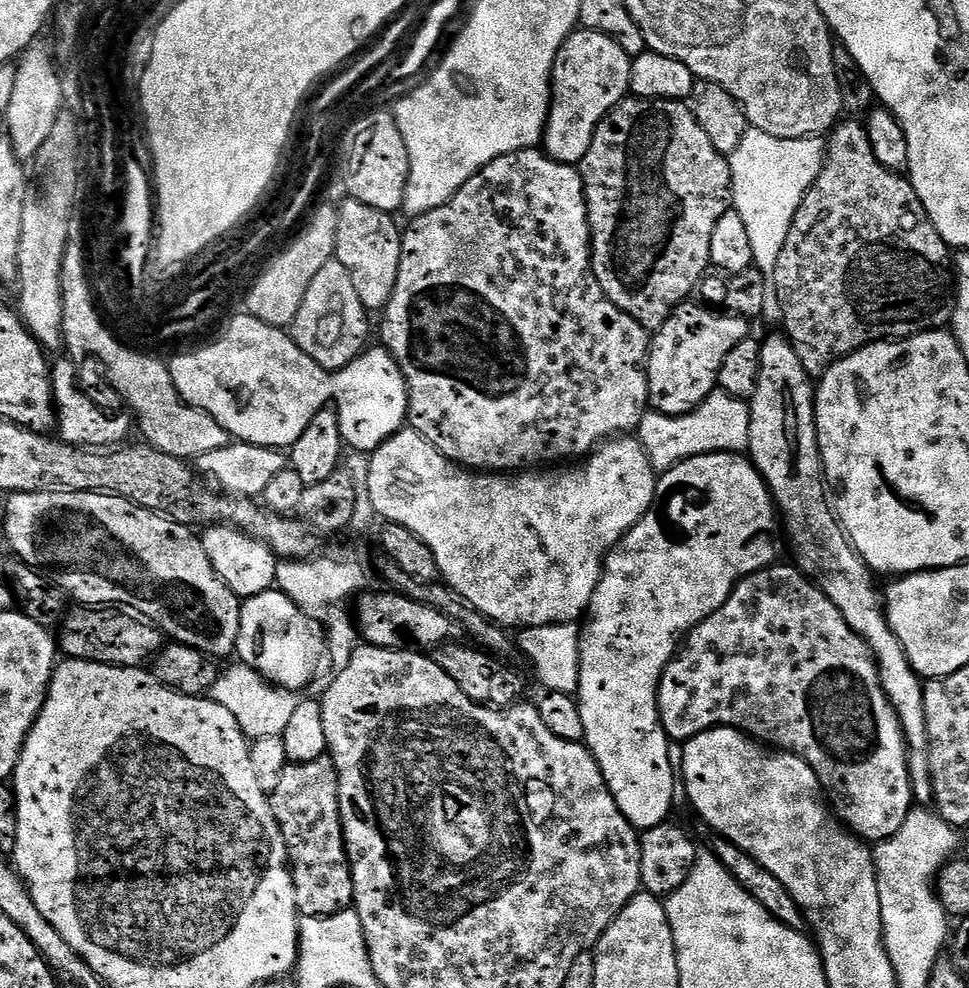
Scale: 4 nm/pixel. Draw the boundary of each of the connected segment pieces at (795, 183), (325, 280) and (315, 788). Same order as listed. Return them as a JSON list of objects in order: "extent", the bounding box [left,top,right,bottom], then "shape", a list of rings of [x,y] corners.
[{"extent":[730,127,826,274],"shape":[[[749,127],[742,142],[730,153],[732,165],[731,203],[746,224],[750,238],[752,262],[765,274],[778,266],[778,254],[792,225],[794,214],[810,186],[824,169],[826,144],[823,139],[804,136],[800,140],[774,138],[762,130]]]},{"extent":[290,258,370,370],"shape":[[[333,258],[314,274],[314,282],[310,282],[298,306],[298,314],[290,325],[290,335],[306,355],[318,362],[318,366],[329,370],[345,368],[365,351],[369,343],[368,318],[370,312],[358,298],[349,271]]]},{"extent":[270,755,354,917],"shape":[[[331,755],[314,758],[314,762],[289,762],[286,770],[282,770],[278,787],[270,793],[270,803],[284,839],[297,913],[301,917],[333,916],[349,911],[354,904],[348,893],[352,868],[348,865],[348,851],[344,845],[338,778]]]}]

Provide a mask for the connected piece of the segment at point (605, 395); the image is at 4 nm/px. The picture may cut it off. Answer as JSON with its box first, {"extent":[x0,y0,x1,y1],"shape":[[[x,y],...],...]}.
{"extent":[379,148,650,474],"shape":[[[523,148],[517,152],[500,156],[497,160],[491,160],[486,167],[481,168],[475,176],[469,178],[468,181],[449,198],[447,204],[421,211],[417,216],[420,217],[413,222],[412,229],[410,229],[409,232],[405,231],[403,233],[397,281],[394,282],[393,294],[380,316],[382,318],[380,320],[379,340],[382,347],[392,355],[394,362],[400,367],[400,373],[403,374],[404,382],[408,387],[407,423],[410,425],[411,431],[429,440],[445,458],[469,470],[487,472],[489,474],[512,474],[517,470],[532,470],[537,466],[552,466],[557,462],[567,461],[564,460],[567,456],[576,456],[572,458],[587,457],[597,446],[619,437],[621,434],[635,433],[637,429],[639,429],[640,417],[644,415],[646,409],[649,407],[648,374],[644,367],[648,359],[650,332],[649,329],[643,328],[634,318],[630,318],[626,315],[621,308],[614,306],[614,302],[610,302],[610,298],[602,290],[602,286],[596,281],[596,275],[592,272],[592,246],[588,226],[588,208],[584,198],[584,180],[580,177],[579,167],[558,162],[552,159],[552,157],[543,150]]]}

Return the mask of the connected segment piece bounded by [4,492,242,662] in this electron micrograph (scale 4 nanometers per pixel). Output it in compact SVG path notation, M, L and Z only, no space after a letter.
M13 492L7 497L8 505L4 508L4 536L8 544L17 552L19 559L29 568L40 573L49 585L55 586L65 597L73 596L75 603L80 606L115 606L120 610L131 610L135 615L145 619L149 624L160 629L169 641L185 644L198 650L204 656L211 656L217 662L223 662L229 655L235 653L240 629L241 597L234 595L222 582L222 578L214 570L210 558L206 558L201 537L196 536L191 527L179 524L176 520L169 520L159 512L151 512L131 504L121 496L108 496L104 492Z

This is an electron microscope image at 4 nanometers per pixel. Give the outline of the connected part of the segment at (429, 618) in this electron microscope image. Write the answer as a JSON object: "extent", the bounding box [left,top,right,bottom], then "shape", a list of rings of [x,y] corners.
{"extent":[354,590,453,653],"shape":[[[395,590],[372,591],[361,595],[358,600],[360,605],[354,608],[354,616],[358,621],[358,636],[365,645],[374,648],[397,648],[400,652],[415,650],[427,653],[453,639],[453,620],[434,606],[411,600]]]}

